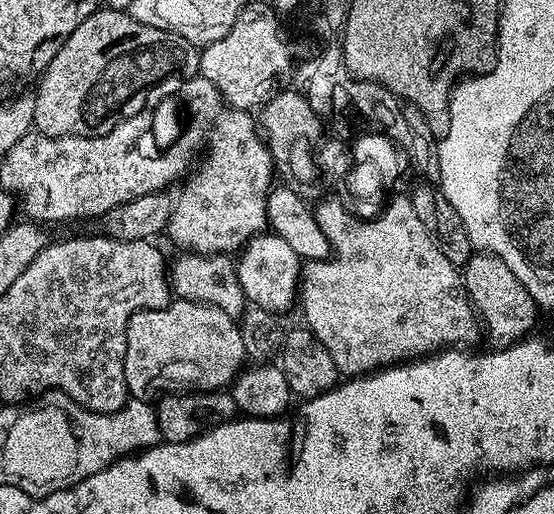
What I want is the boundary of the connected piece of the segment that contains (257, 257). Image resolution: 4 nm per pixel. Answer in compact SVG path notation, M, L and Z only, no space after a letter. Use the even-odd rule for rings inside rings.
M265 230L259 236L252 237L238 253L236 260L238 282L244 291L245 301L273 314L281 314L295 305L300 290L302 259L294 252L286 239L277 236L271 230Z

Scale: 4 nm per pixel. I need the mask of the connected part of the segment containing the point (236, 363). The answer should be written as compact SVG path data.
M173 299L165 308L145 308L128 319L126 326L126 386L133 397L140 398L143 392L152 392L155 388L168 390L173 384L176 390L195 390L197 393L215 392L227 389L238 373L245 367L246 349L240 333L240 325L226 310L203 300Z

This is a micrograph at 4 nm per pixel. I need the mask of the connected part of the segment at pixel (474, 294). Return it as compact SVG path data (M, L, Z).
M477 251L470 257L467 264L463 265L462 275L464 278L464 289L472 299L472 307L475 308L483 331L486 333L486 340L489 340L493 349L509 348L512 344L517 344L524 337L533 335L536 324L536 312L538 305L536 300L514 278L514 270L502 262L492 252Z

